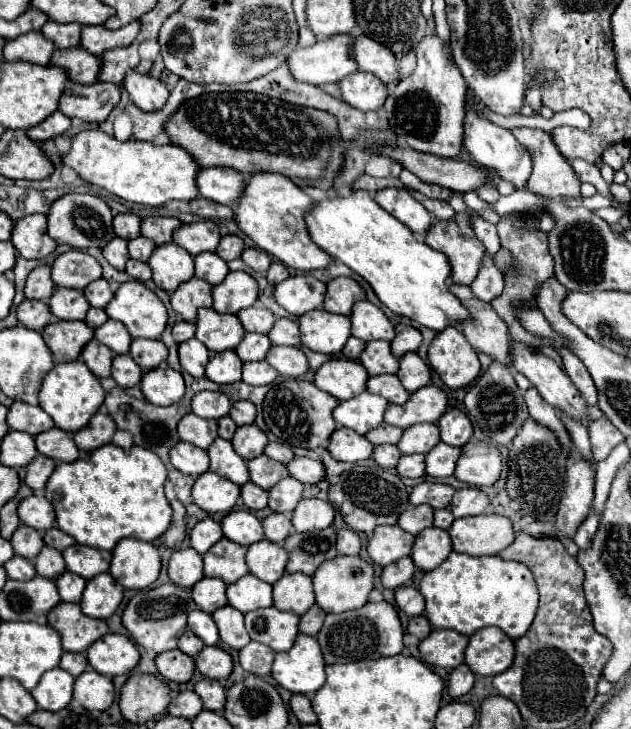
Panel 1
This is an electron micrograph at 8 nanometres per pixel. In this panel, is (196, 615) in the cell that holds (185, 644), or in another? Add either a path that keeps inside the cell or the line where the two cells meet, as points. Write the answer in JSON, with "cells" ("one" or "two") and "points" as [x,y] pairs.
{"cells":"two","points":[[188,629],[191,629],[199,638],[201,638],[201,640],[203,640],[203,642],[206,645]]}

